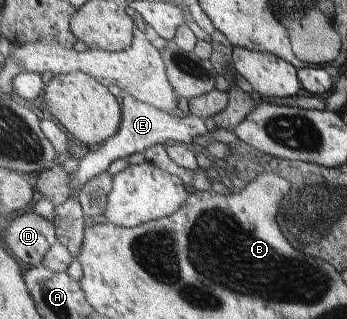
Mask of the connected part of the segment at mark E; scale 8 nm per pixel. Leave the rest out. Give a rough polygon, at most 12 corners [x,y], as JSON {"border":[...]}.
{"border":[[130,93],[119,131],[85,155],[72,195],[113,161],[169,141],[193,143],[205,120],[169,115]]}

